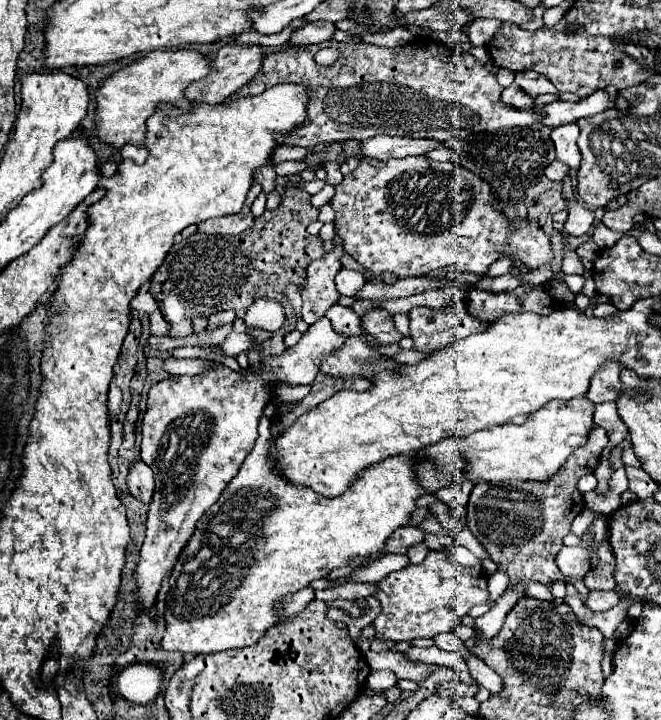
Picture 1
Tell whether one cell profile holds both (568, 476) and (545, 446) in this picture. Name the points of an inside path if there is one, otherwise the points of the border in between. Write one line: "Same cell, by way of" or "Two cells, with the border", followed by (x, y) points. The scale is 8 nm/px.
Two cells, with the border (476, 485), (478, 482), (500, 483), (506, 480), (545, 482), (552, 476), (555, 476), (556, 472), (561, 468)

